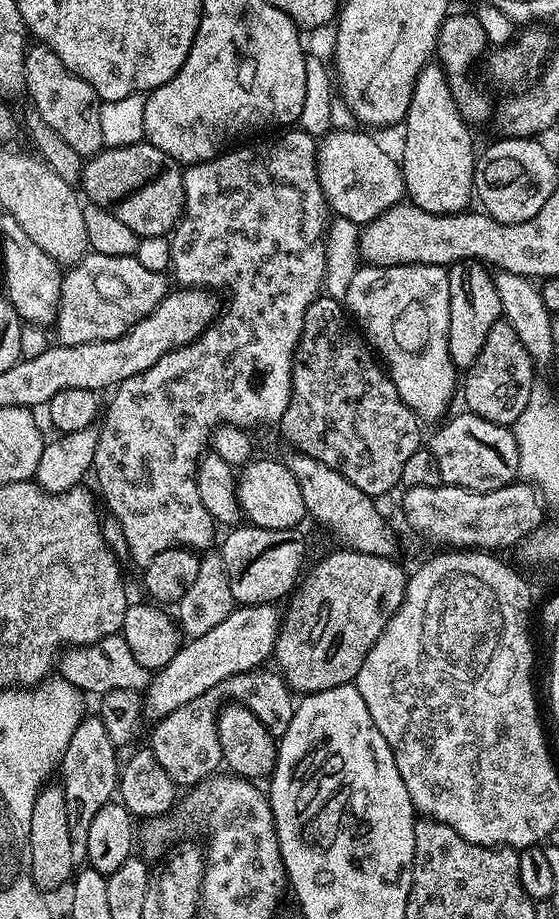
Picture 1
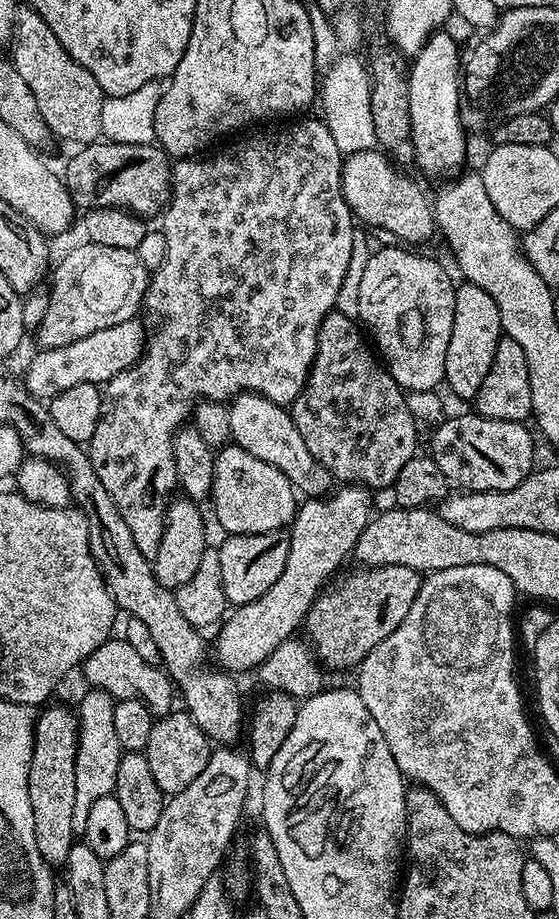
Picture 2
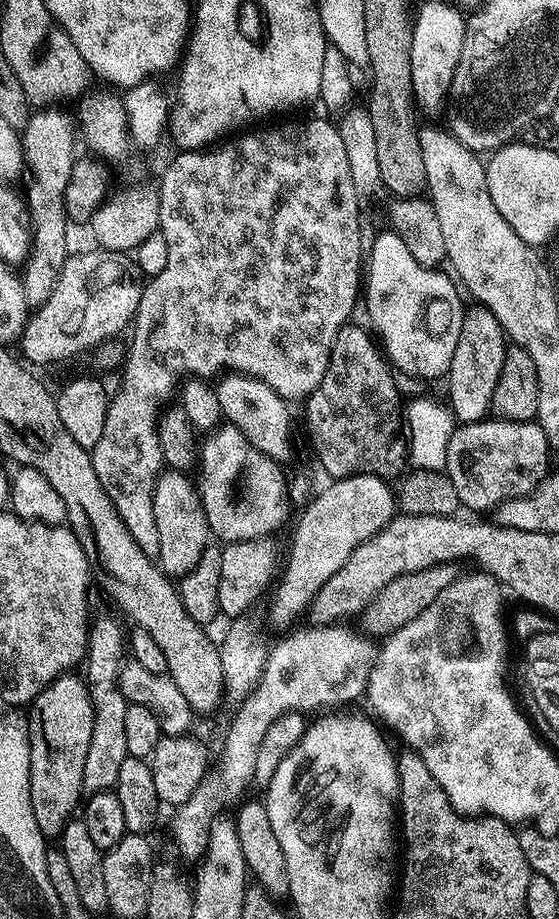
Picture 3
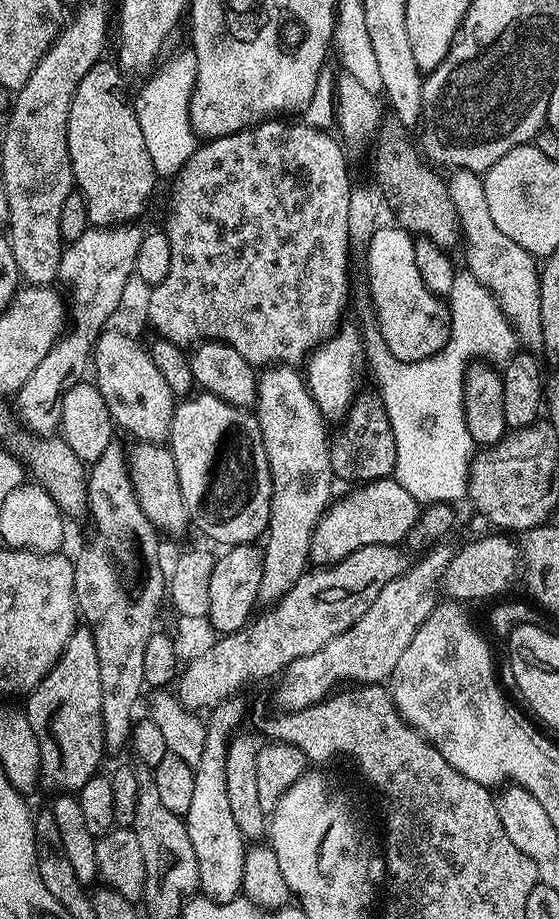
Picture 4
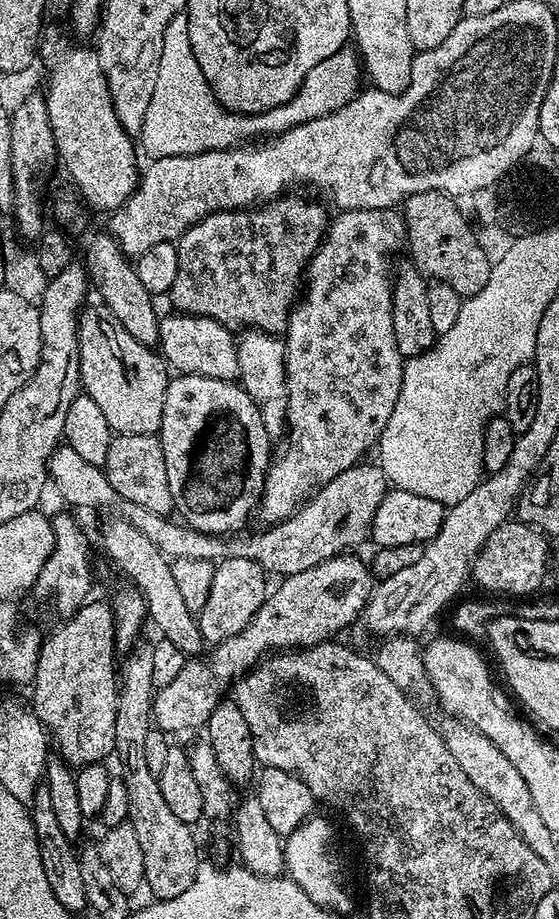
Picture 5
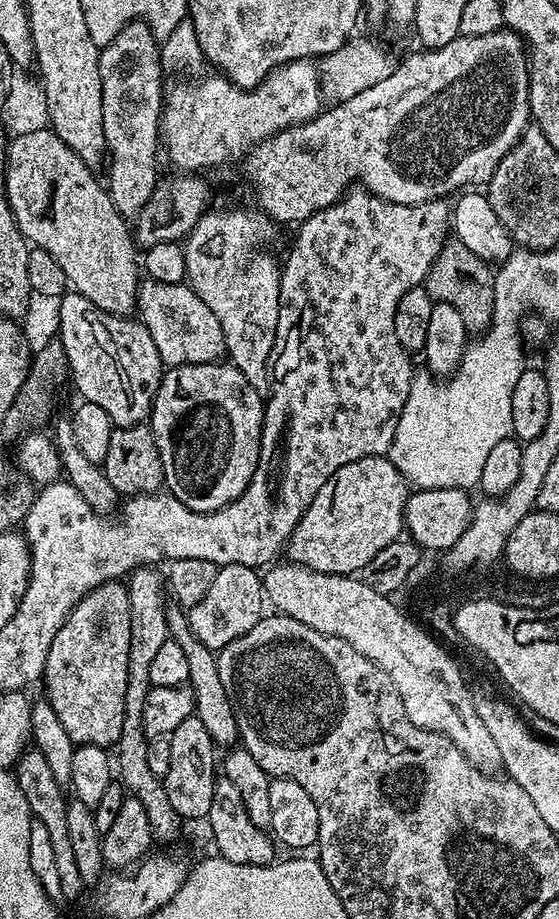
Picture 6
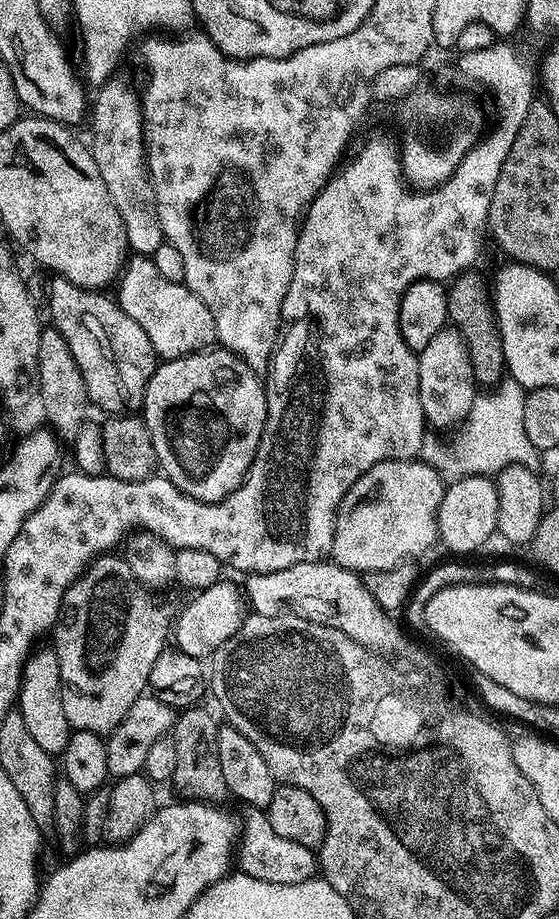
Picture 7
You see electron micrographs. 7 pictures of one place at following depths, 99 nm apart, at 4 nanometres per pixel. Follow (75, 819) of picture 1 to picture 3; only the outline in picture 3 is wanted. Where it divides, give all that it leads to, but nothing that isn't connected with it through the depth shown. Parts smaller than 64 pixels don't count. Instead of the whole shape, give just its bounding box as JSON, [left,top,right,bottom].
[82,616,129,793]

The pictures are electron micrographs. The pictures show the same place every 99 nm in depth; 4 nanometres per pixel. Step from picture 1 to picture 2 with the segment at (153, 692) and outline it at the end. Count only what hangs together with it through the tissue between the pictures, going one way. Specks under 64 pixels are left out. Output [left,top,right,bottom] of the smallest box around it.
[216,486,374,674]

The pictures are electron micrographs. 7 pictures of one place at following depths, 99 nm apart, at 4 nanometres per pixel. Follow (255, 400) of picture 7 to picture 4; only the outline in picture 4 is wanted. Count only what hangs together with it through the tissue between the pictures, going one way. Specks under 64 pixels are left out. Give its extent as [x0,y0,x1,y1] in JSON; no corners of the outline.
[170,391,272,546]

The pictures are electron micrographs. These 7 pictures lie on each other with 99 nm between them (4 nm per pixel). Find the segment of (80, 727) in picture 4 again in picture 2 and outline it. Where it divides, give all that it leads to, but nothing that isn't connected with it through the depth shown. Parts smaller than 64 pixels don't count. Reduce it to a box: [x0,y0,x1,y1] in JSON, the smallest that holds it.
[28,708,80,866]

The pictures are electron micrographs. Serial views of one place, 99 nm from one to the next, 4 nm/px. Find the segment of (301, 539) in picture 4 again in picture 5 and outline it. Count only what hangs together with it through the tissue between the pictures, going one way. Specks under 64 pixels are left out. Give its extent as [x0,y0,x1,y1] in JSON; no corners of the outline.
[236,330,288,442]

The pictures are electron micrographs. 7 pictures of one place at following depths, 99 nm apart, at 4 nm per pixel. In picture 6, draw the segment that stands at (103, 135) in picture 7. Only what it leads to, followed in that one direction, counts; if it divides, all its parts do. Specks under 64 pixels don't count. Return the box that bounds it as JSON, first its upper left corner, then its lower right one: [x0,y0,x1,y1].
[100,22,166,218]

